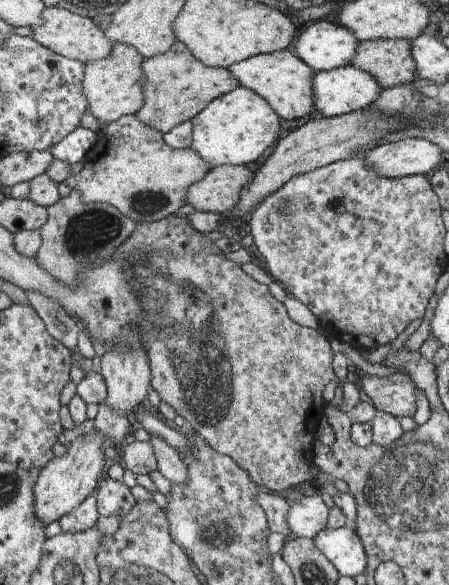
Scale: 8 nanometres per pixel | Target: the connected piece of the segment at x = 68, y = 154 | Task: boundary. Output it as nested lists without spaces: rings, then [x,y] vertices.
[[[77,127],[60,143],[51,147],[49,152],[55,160],[61,160],[72,165],[80,162],[96,144],[97,134],[87,128]]]

